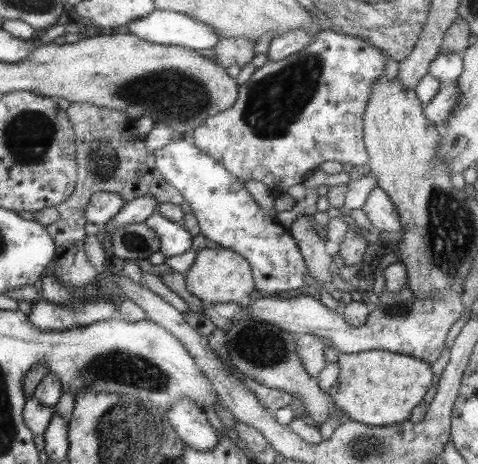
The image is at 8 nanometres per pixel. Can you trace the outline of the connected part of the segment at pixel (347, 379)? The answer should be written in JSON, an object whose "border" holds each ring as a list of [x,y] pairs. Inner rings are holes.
{"border":[[[366,350],[358,354],[340,353],[337,362],[340,375],[327,393],[350,421],[368,426],[400,424],[409,420],[414,407],[433,391],[431,366],[409,355]]]}

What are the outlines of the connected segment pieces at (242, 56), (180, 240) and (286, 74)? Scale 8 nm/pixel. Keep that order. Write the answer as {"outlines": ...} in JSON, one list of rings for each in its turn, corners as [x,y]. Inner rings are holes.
{"outlines":[[[[220,37],[214,46],[215,55],[212,59],[222,65],[224,69],[232,64],[236,66],[246,66],[248,62],[252,62],[252,58],[256,56],[254,49],[255,40],[246,39],[244,37]]],[[[157,211],[148,216],[145,224],[156,232],[161,243],[159,252],[166,259],[183,254],[199,245],[182,223],[171,222]]],[[[331,30],[319,32],[300,52],[280,61],[268,61],[256,69],[251,78],[239,86],[236,102],[230,108],[207,117],[202,126],[195,128],[188,137],[242,184],[248,180],[262,182],[276,194],[302,183],[306,172],[318,169],[326,160],[353,167],[364,166],[369,161],[364,144],[364,111],[372,85],[384,76],[388,57],[384,49],[368,44],[364,39]]]]}

